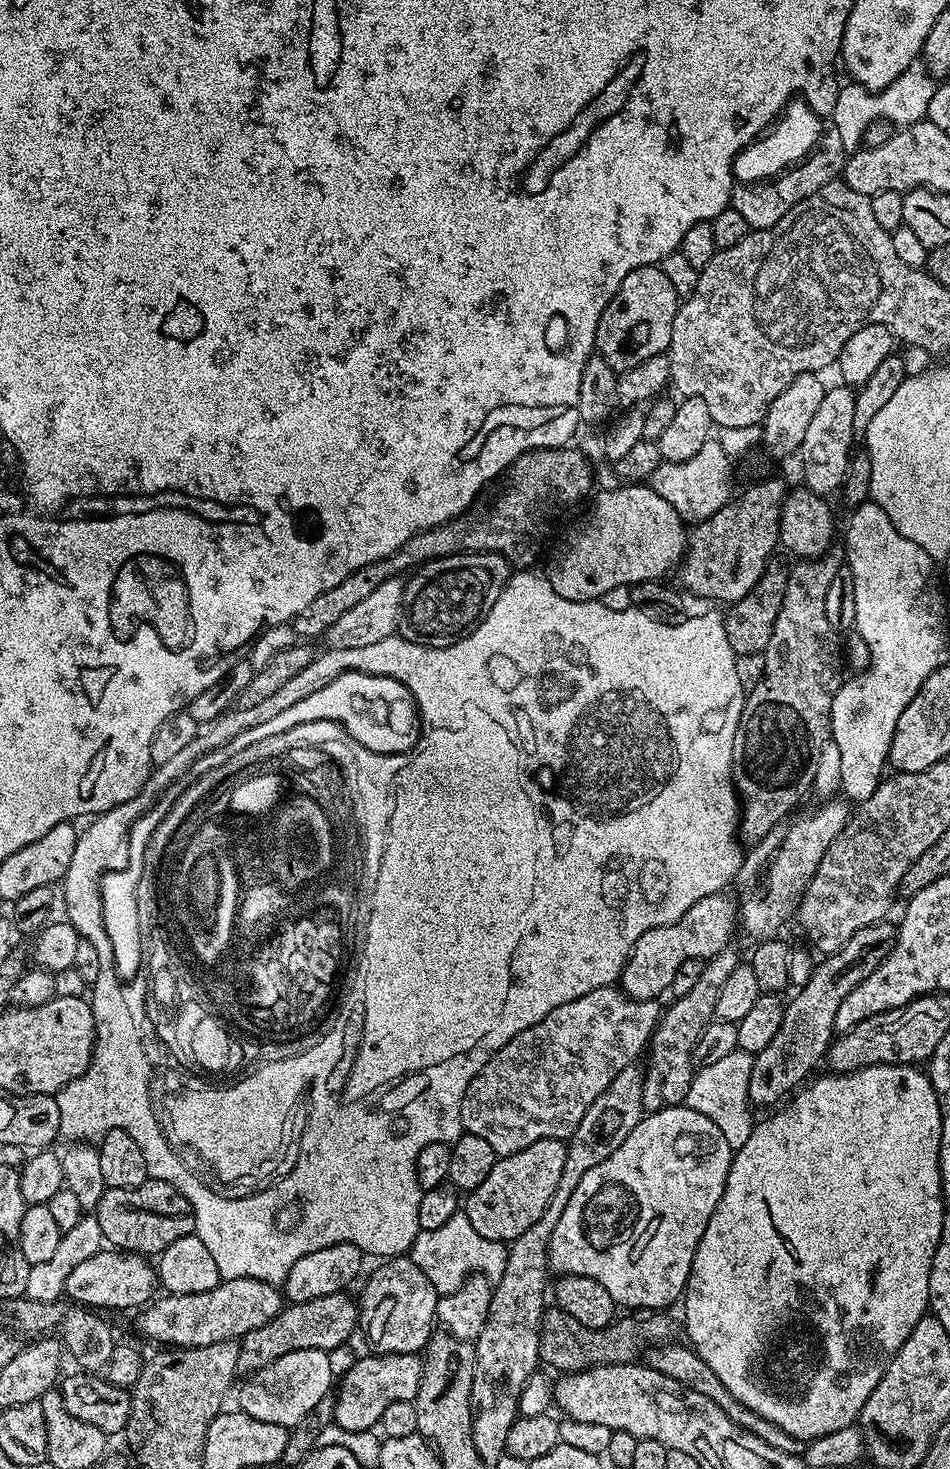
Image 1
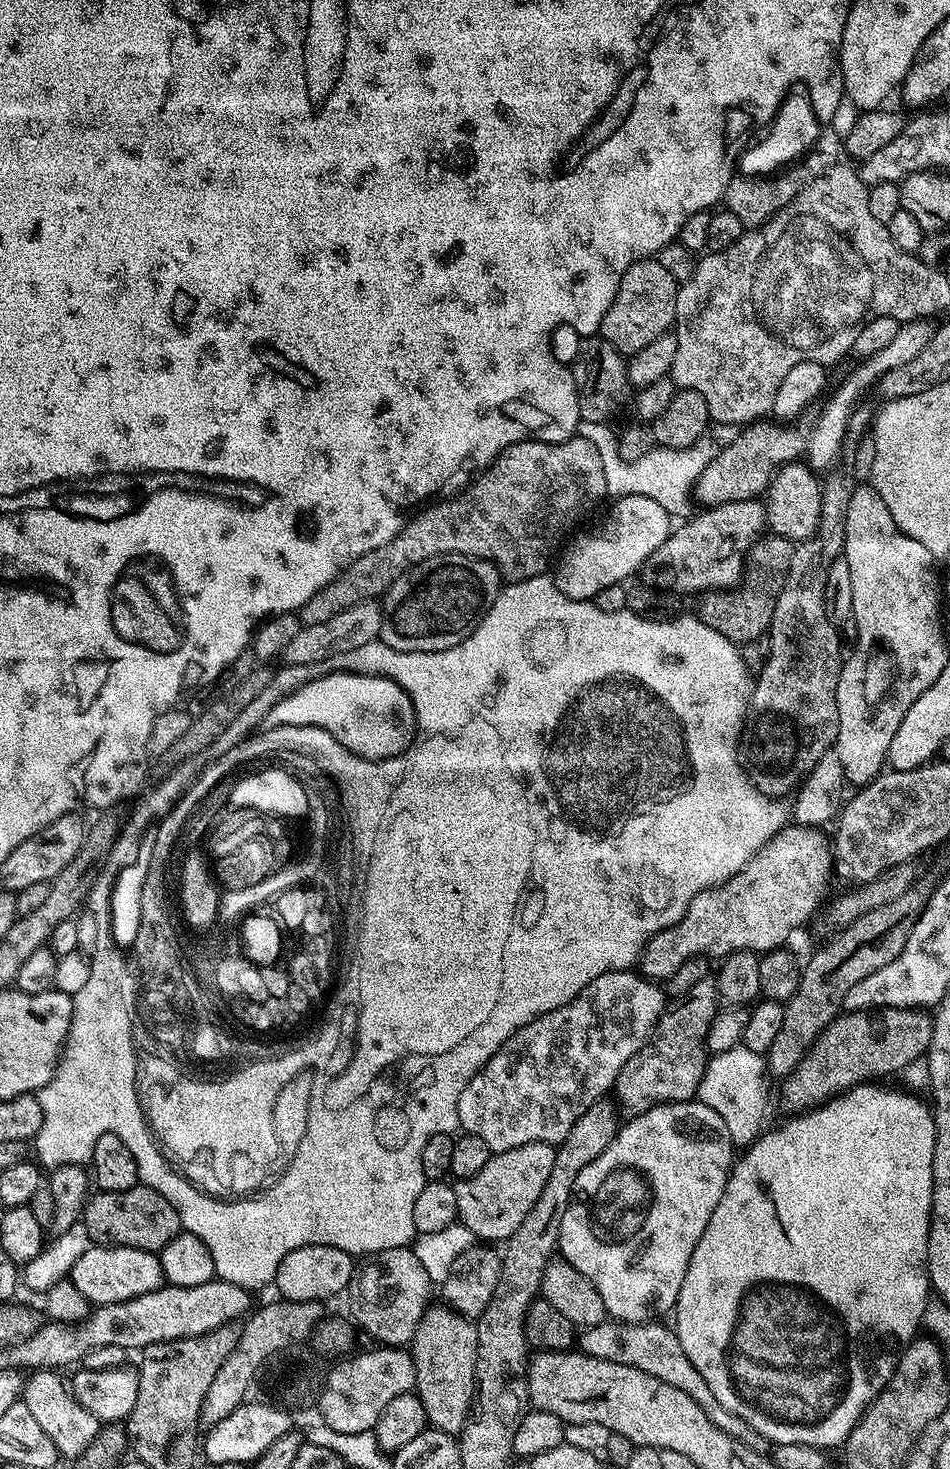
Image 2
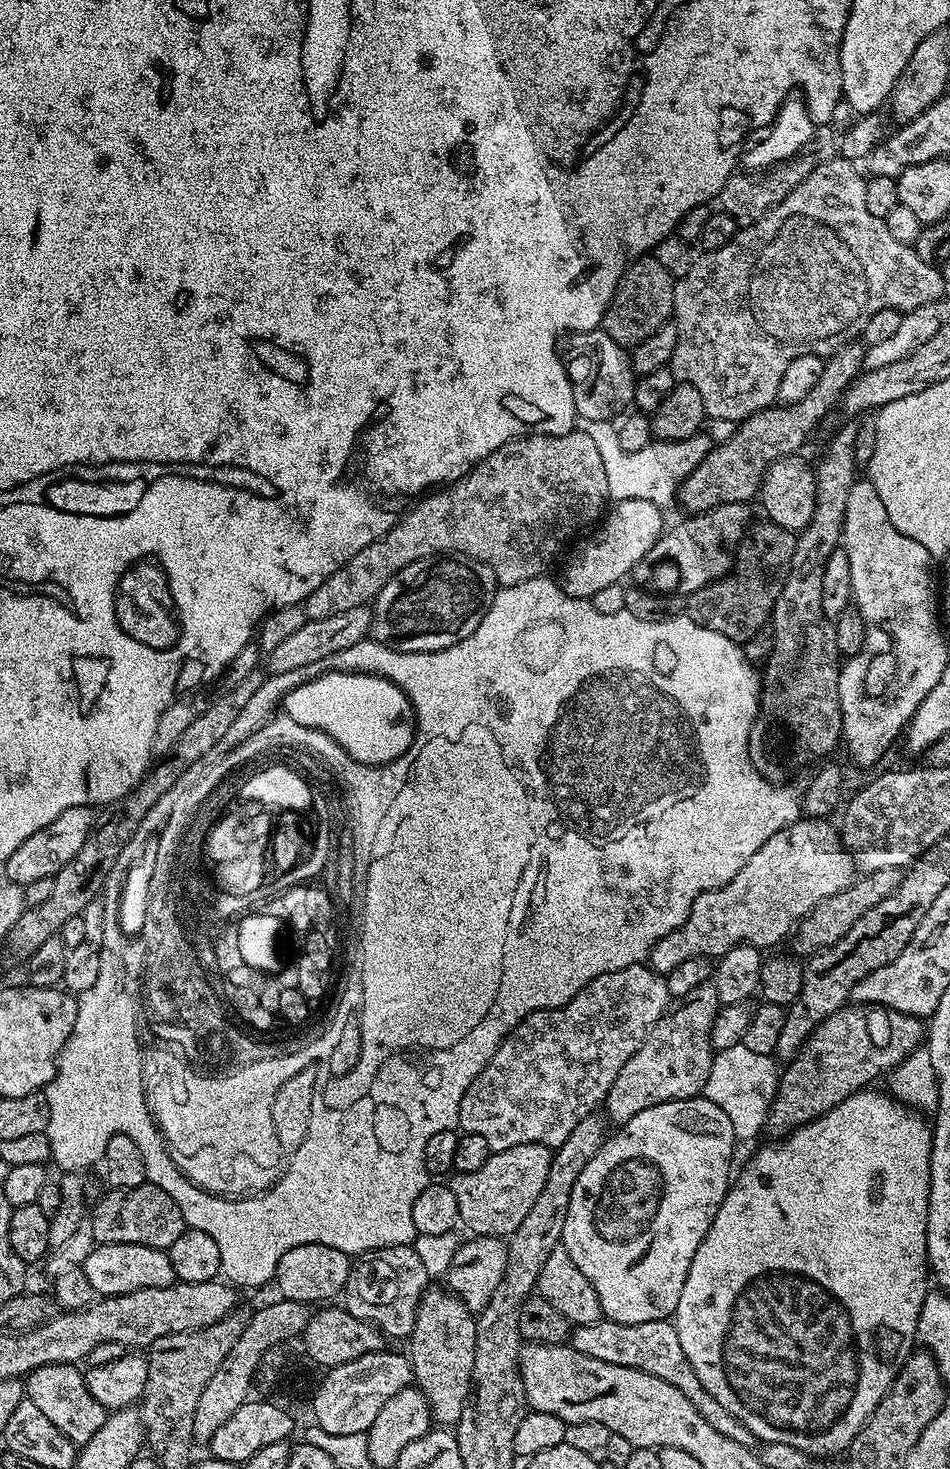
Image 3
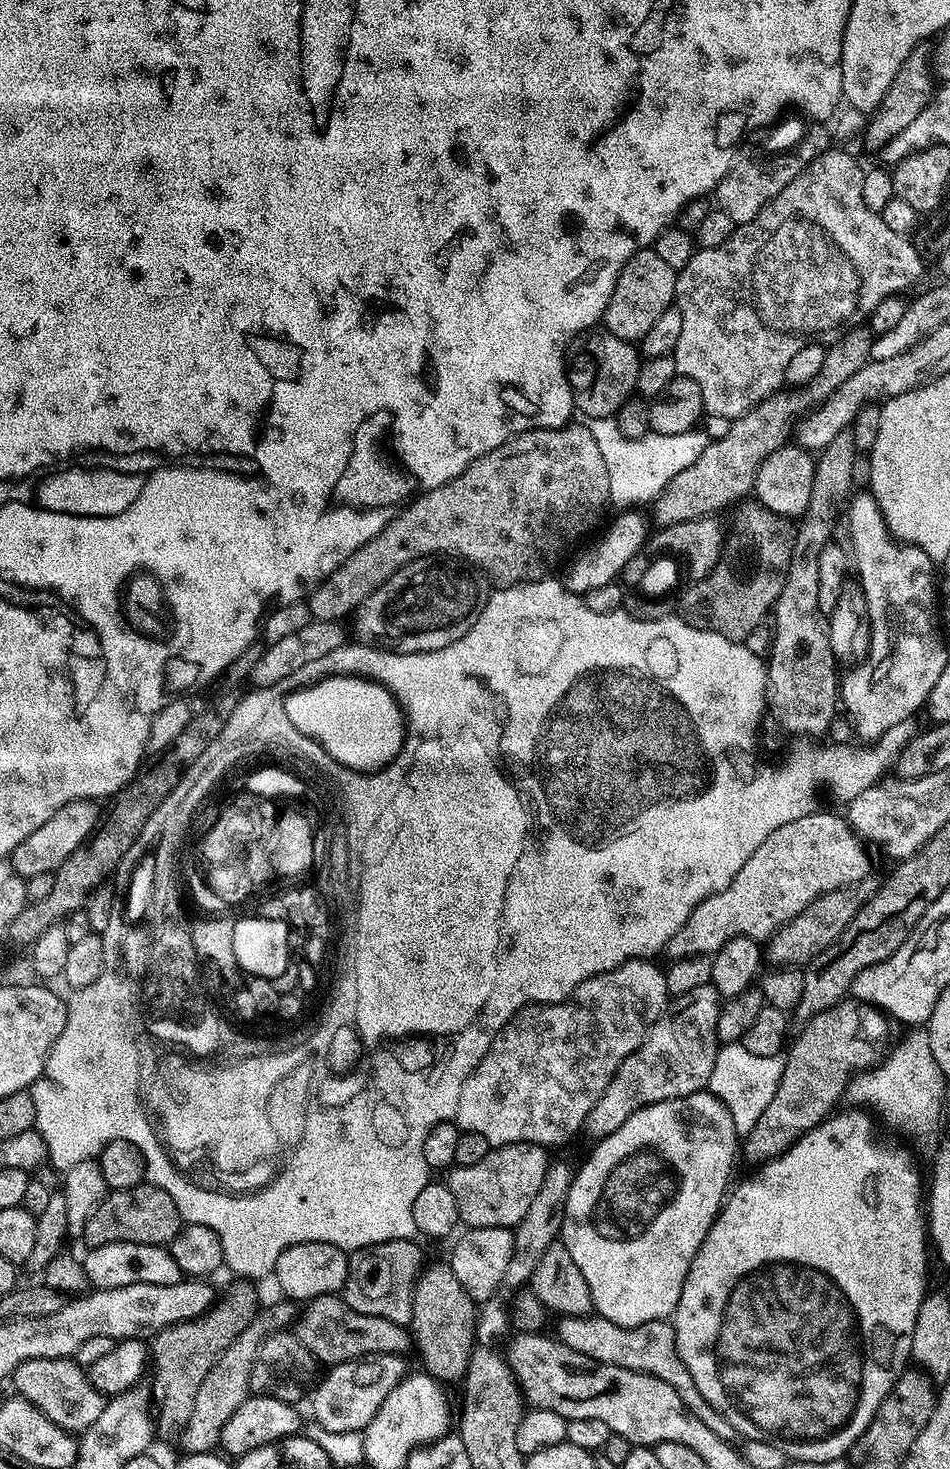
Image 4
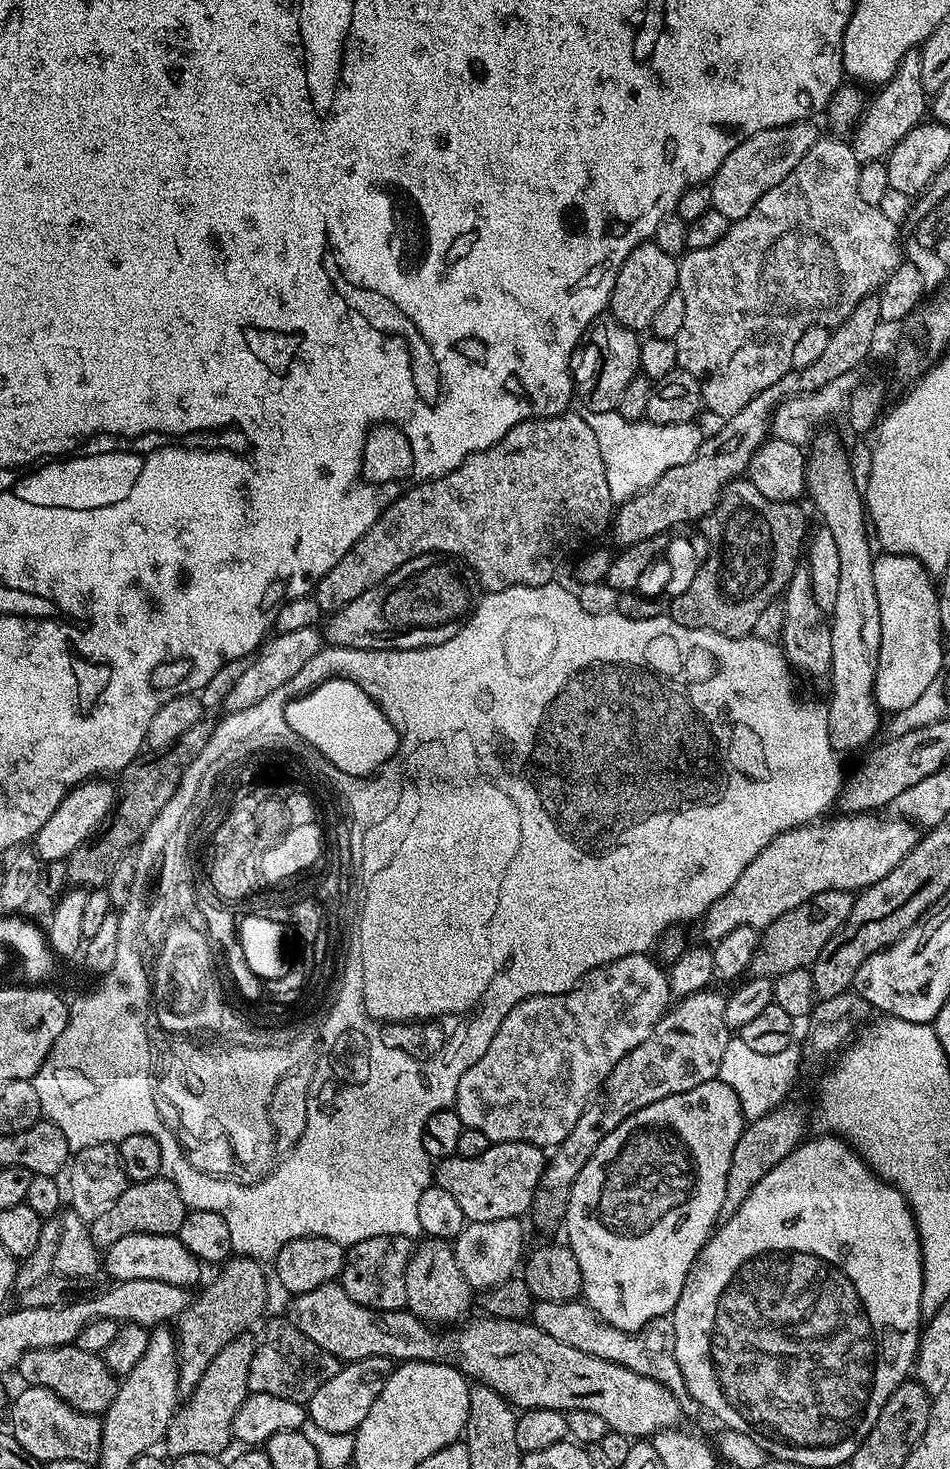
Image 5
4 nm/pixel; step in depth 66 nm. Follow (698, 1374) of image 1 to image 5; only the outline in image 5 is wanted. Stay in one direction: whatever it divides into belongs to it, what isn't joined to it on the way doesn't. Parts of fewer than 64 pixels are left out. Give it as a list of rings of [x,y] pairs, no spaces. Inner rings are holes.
[[[579,1299],[566,1302],[546,1302],[536,1300],[532,1306],[531,1323],[538,1326],[546,1334],[558,1338],[565,1346],[574,1346],[574,1350],[582,1350],[582,1354],[590,1354],[599,1360],[614,1362],[626,1370],[634,1370],[634,1374],[642,1374],[670,1390],[674,1394],[674,1402],[678,1402],[681,1417],[696,1420],[702,1416],[698,1398],[690,1394],[686,1386],[686,1378],[682,1378],[682,1370],[678,1366],[678,1358],[674,1354],[674,1326],[668,1316],[658,1316],[636,1332],[618,1330],[607,1324],[586,1302]]]

